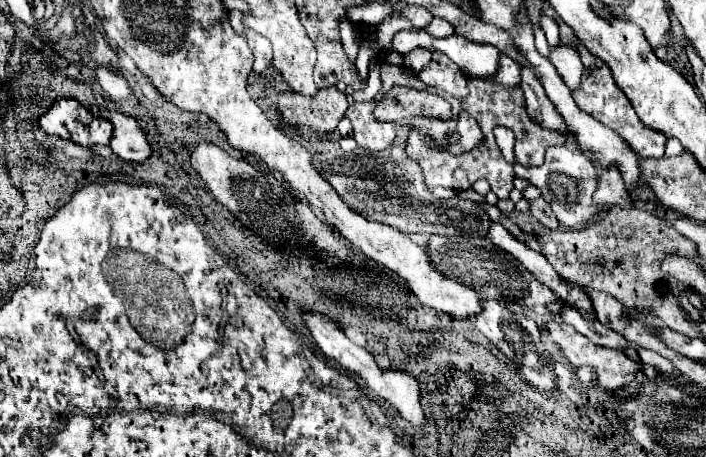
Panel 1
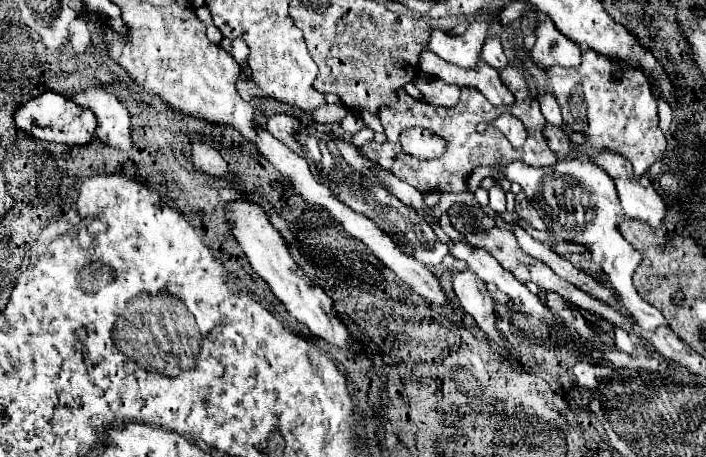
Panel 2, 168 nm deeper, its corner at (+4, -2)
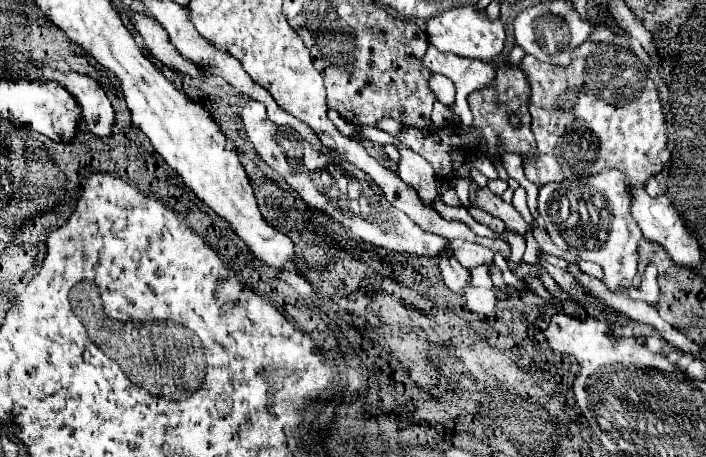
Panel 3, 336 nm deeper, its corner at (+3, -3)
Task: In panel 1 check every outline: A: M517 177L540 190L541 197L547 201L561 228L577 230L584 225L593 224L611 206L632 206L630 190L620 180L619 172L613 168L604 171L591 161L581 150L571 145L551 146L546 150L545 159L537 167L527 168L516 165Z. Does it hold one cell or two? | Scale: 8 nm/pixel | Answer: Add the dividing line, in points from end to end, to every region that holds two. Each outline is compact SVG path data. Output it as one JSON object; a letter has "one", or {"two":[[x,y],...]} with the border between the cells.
{"A":{"two":[[598,167],[596,169],[598,175],[597,187],[592,198],[606,207]]}}

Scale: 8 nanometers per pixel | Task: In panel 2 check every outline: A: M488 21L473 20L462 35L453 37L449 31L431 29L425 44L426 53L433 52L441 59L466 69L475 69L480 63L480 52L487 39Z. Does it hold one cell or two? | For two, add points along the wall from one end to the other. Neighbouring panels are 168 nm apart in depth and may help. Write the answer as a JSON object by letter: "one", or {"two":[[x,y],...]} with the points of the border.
{"A":"one"}

